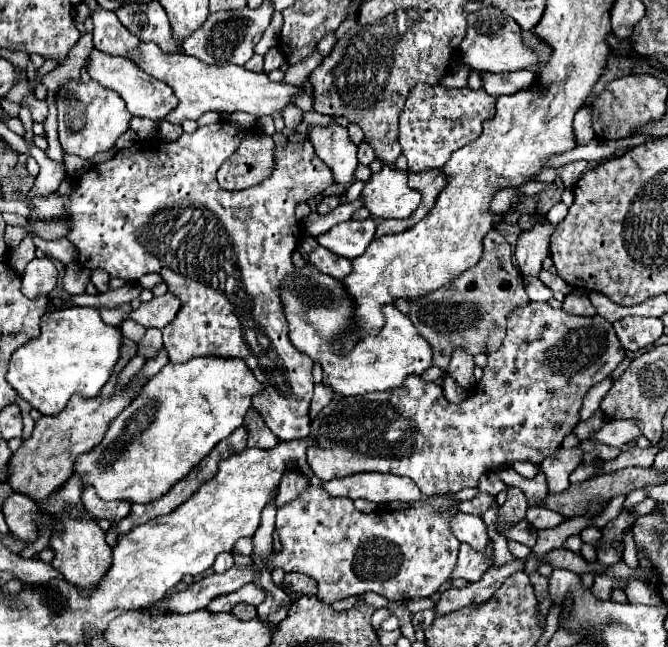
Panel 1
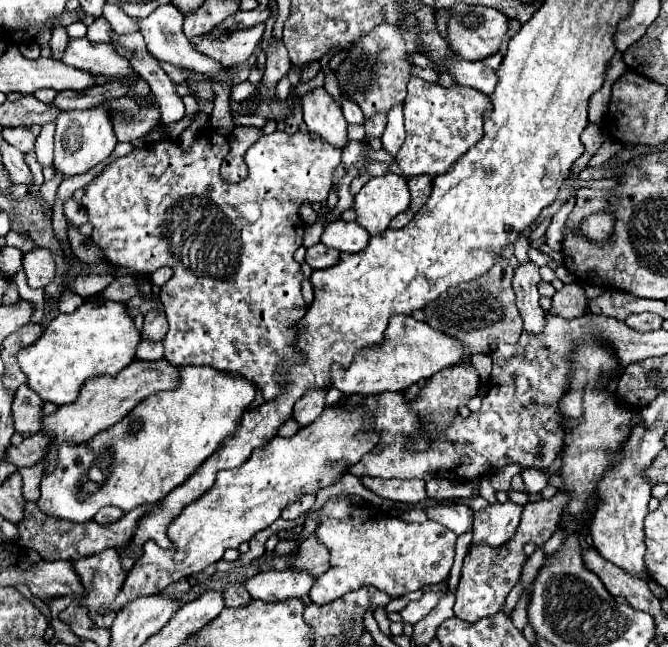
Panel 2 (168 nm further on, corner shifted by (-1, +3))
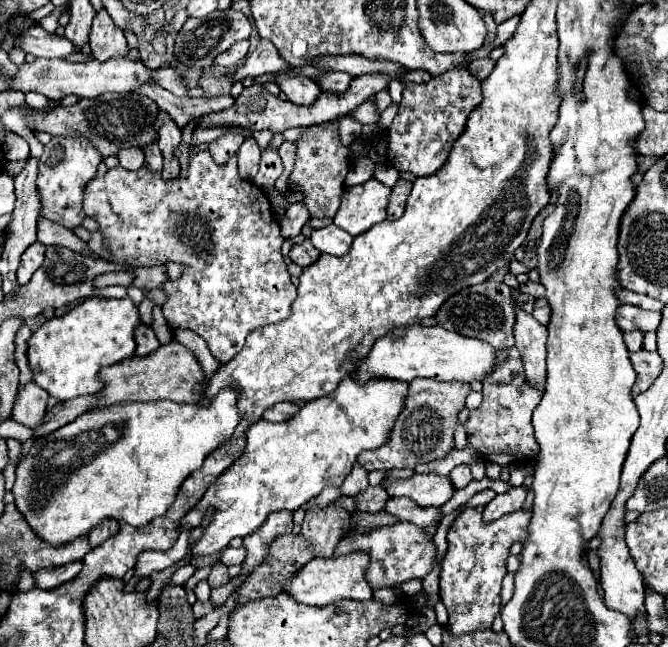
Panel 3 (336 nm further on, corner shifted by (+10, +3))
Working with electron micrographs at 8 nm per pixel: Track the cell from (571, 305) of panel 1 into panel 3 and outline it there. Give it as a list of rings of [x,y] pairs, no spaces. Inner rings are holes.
[[[542,297],[542,299],[536,299],[532,317],[534,317],[538,323],[542,323],[542,325],[548,323],[548,319],[550,319],[550,307],[548,307],[548,301],[546,301],[544,297]]]

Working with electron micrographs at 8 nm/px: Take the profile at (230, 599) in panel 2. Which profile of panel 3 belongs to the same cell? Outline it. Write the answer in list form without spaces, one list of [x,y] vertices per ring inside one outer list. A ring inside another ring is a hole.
[[[222,561],[214,563],[214,565],[212,565],[212,571],[210,571],[210,575],[208,575],[210,587],[222,587],[222,585],[226,585],[228,581],[230,581],[230,577],[228,577],[228,567],[226,567]]]

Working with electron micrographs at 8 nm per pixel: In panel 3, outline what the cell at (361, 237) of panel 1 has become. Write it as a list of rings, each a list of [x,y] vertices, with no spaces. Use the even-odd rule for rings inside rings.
[[[332,223],[332,225],[328,225],[328,227],[314,229],[310,241],[312,241],[312,245],[314,245],[320,253],[328,253],[328,255],[342,257],[342,255],[350,249],[352,235]]]

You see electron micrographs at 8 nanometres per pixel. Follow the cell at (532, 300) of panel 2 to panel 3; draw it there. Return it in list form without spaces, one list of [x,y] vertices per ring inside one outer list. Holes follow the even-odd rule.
[[[518,309],[516,315],[516,349],[524,361],[524,375],[530,387],[544,391],[546,385],[546,327],[536,323],[530,313]]]

